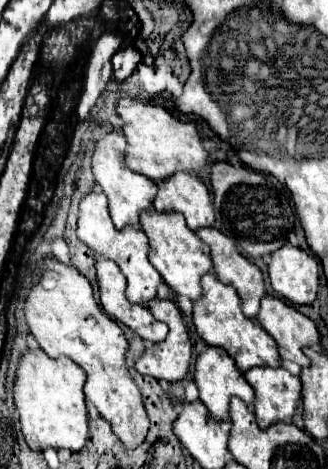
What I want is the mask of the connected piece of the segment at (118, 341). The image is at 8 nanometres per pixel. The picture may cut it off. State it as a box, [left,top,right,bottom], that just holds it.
[25,260,149,448]

